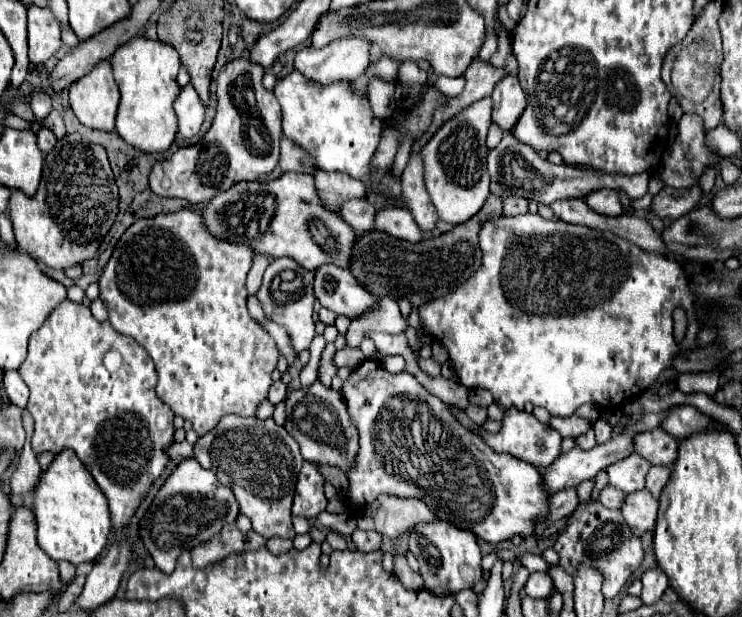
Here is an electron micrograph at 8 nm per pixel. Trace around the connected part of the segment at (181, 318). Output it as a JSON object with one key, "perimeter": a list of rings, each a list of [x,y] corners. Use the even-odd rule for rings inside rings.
{"perimeter":[[[181,208],[179,212],[165,212],[155,218],[137,220],[117,244],[99,280],[99,298],[109,310],[107,320],[117,332],[135,338],[147,350],[159,376],[159,398],[173,410],[175,416],[191,422],[197,436],[215,428],[215,424],[219,424],[219,420],[227,414],[255,416],[257,404],[267,398],[267,390],[271,386],[271,372],[277,366],[277,346],[267,330],[249,316],[245,306],[245,276],[251,268],[251,260],[253,252],[249,248],[217,240],[205,232],[197,210]],[[163,234],[169,238],[165,252],[161,250],[161,244],[149,246],[145,242],[147,238]]]}

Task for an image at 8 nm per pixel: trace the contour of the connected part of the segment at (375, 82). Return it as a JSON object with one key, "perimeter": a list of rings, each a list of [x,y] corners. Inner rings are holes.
{"perimeter":[[[369,78],[367,84],[367,98],[371,102],[371,108],[377,118],[389,118],[389,104],[394,99],[396,84],[381,80],[381,78]]]}

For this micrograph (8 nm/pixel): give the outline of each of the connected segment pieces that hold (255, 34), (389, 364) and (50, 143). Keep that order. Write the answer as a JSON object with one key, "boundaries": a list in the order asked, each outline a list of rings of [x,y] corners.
{"boundaries":[[[[243,20],[239,34],[241,34],[241,38],[245,40],[245,44],[251,46],[251,44],[261,36],[261,32],[263,32],[263,28],[261,28],[259,22],[255,22],[255,20]]],[[[389,356],[389,358],[383,360],[383,366],[393,374],[403,372],[405,370],[405,358],[403,356]]],[[[41,126],[39,132],[37,132],[37,144],[39,144],[39,148],[43,150],[43,154],[47,154],[47,152],[55,146],[55,142],[57,142],[55,134],[53,134],[49,128]]]]}

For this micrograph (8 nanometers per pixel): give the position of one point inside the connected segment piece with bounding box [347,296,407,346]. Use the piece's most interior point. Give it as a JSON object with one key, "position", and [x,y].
{"position":[385,317]}

